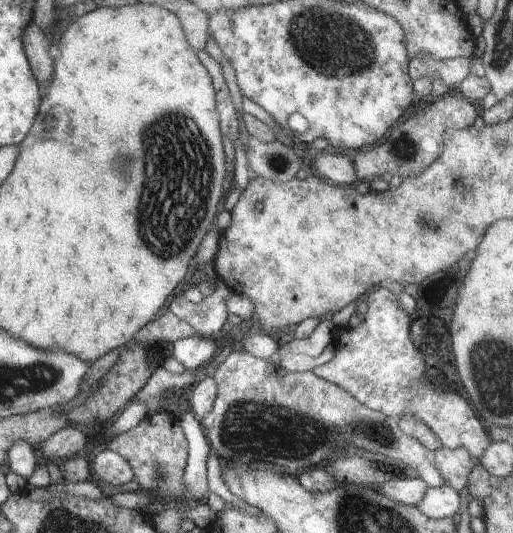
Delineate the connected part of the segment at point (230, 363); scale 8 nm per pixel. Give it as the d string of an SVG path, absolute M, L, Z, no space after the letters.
M237 347L222 362L214 376L218 385L217 398L212 410L200 419L210 446L214 448L222 469L232 465L248 465L250 462L272 462L278 464L288 475L300 476L306 469L322 466L341 454L344 446L382 455L384 458L403 462L406 466L415 468L429 487L439 487L445 484L438 469L432 466L425 456L427 448L416 437L404 434L398 423L400 417L389 417L380 411L372 410L359 399L354 398L343 387L320 378L312 371L288 371L285 367L275 366L267 360L256 358L251 352Z

